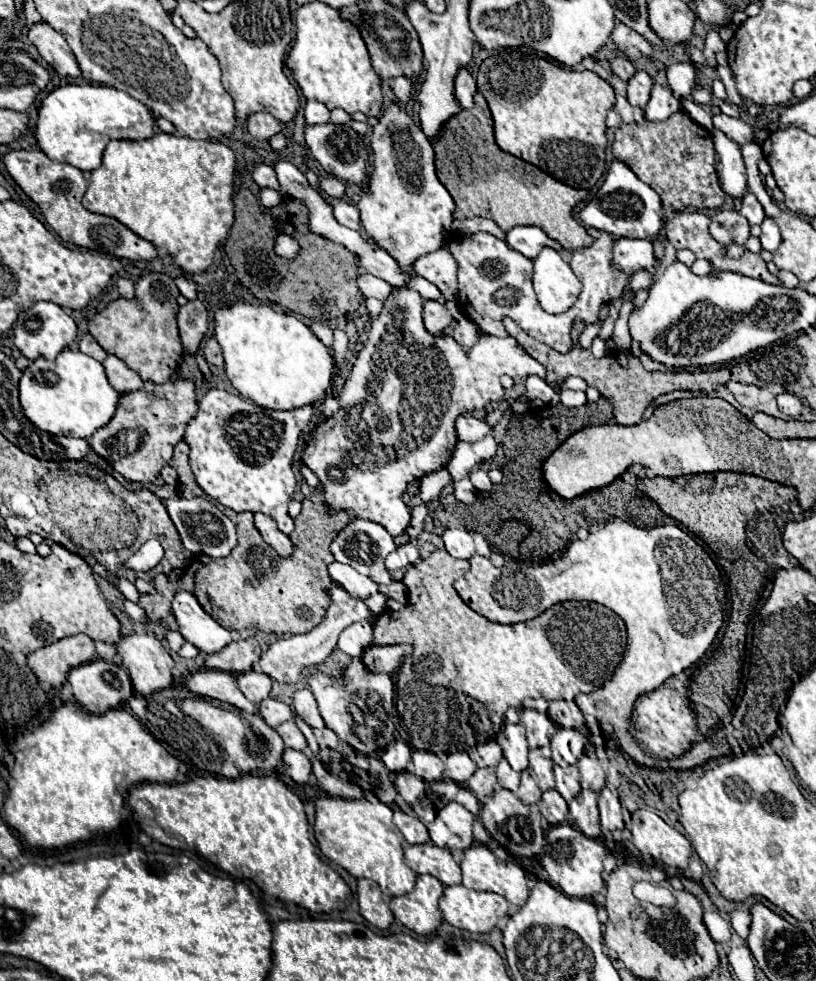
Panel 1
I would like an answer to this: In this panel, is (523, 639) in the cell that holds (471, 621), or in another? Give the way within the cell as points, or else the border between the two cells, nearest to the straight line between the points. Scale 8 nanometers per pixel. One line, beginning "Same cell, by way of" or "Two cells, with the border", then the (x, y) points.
Same cell, by way of (522, 639)

